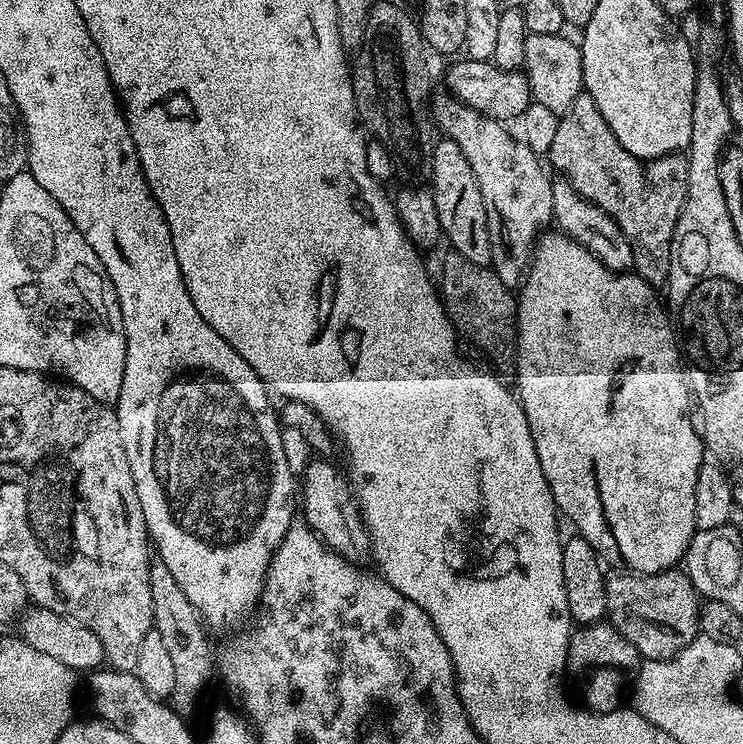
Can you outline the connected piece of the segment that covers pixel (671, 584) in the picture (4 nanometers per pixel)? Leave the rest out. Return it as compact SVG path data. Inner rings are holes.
M669 570L653 576L612 575L606 579L607 623L629 640L644 660L671 660L696 639L702 600L687 571Z

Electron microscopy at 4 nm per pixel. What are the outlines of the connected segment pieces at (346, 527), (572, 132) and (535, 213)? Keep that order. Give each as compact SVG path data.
M316 458L309 463L309 466L302 473L302 519L305 524L309 524L316 535L339 556L343 556L345 560L353 562L363 561L363 556L367 557L370 552L370 541L368 538L368 529L364 527L364 517L360 511L360 506L356 502L355 495L346 479L345 473L340 472L324 458Z
M582 94L572 103L570 110L559 117L553 144L546 153L546 160L549 165L552 163L560 171L557 173L566 174L572 189L579 196L586 198L591 204L598 205L622 230L632 251L632 268L635 275L653 286L667 285L674 226L680 217L684 199L688 197L687 155L673 154L656 156L652 160L639 160L622 146L622 142L618 142L618 138L614 138L614 130L610 130L598 106L594 106L594 98Z
M451 94L443 95L431 97L431 119L447 139L458 142L462 154L466 154L466 162L470 162L470 170L474 170L490 230L490 267L507 288L515 289L532 263L538 237L553 223L552 180L544 173L541 157L523 139L515 140L501 121L481 116L478 110L466 106Z

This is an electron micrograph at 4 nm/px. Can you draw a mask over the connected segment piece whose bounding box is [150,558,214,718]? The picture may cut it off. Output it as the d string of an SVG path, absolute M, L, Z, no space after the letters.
M153 559L150 566L150 592L154 598L154 631L162 634L162 642L170 653L174 665L174 690L170 703L181 716L191 717L191 712L200 704L208 683L214 674L214 656L212 660L212 644L208 641L209 629L202 619L200 611L193 606L190 598L186 598L186 590L178 586L174 574L170 574L166 562Z

